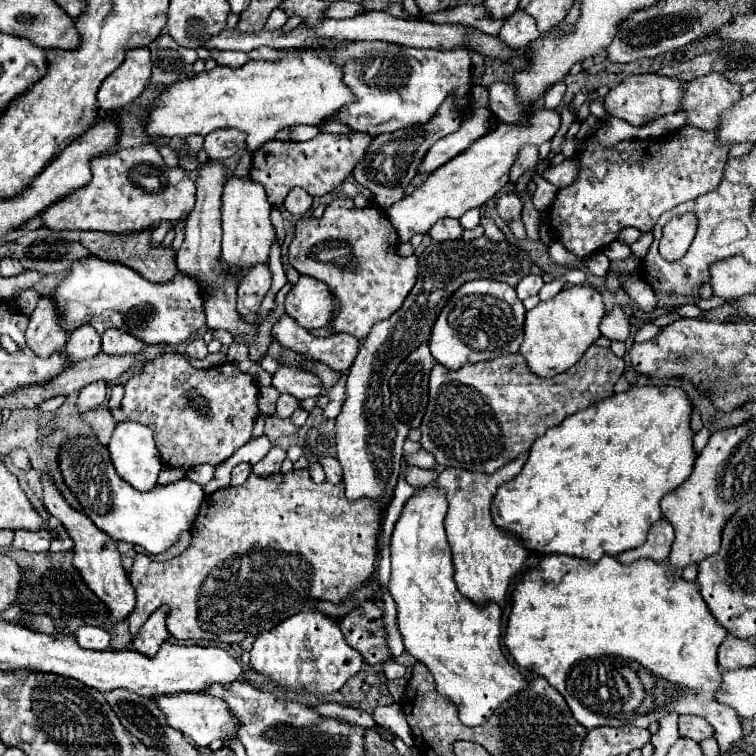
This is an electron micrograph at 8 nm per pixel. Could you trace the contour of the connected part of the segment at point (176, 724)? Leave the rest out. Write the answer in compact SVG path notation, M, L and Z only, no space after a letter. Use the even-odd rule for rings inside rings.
M179 692L171 696L157 696L153 698L153 704L165 714L165 720L169 726L179 730L181 734L189 736L197 746L209 746L213 740L227 740L235 738L237 720L231 716L227 706L223 706L223 700L215 700L209 694L201 692Z

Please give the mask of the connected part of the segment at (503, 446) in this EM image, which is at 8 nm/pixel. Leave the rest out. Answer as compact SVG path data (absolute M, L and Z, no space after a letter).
M591 346L579 362L575 362L561 376L543 380L531 376L519 354L501 356L477 364L467 364L461 370L449 370L435 362L429 374L429 406L421 424L421 446L431 452L439 466L465 468L471 472L493 474L503 464L513 462L519 454L527 452L537 438L541 438L551 426L563 422L567 416L589 408L613 394L613 384L623 374L625 362L617 358L609 348Z

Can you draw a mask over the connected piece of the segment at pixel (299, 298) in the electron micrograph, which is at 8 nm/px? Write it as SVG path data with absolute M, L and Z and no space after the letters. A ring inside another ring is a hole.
M299 276L285 298L285 312L305 330L327 326L333 310L335 304L327 284L311 276Z

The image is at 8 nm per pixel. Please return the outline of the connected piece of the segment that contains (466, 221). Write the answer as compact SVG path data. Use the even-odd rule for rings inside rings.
M474 208L467 211L461 218L459 218L460 224L464 229L473 229L476 227L481 219L479 208Z

